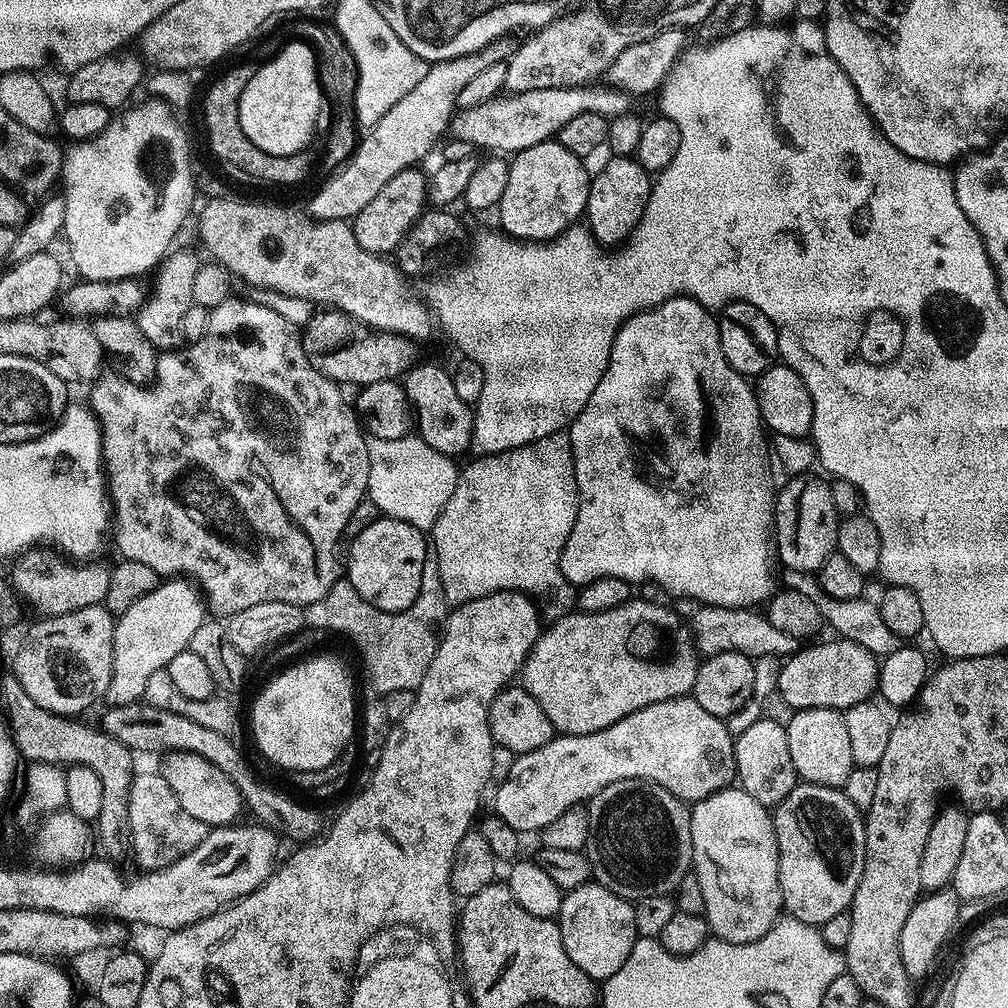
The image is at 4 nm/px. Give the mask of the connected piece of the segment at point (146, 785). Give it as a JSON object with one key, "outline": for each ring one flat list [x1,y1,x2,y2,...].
{"outline":[[137,771,133,775,130,786,130,852,133,857,136,855,141,869,151,870,170,866,175,860,194,850,206,838,209,831,209,825,198,822,198,818,193,818,190,814,186,814,186,810,182,810,182,804,178,802,174,792,166,786,159,771]]}

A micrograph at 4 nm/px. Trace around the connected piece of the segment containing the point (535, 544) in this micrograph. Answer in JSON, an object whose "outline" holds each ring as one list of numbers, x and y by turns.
{"outline":[[555,432,521,448,493,456,477,455,459,469,454,492,430,529,430,548,436,553,442,590,449,605,465,604,495,592,521,592,529,598,556,596,566,581,560,569,562,550,578,518,580,495,574,478,572,447,564,432]]}

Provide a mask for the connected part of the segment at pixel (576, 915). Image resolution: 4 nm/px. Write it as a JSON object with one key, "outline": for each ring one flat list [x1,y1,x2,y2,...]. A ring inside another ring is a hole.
{"outline":[[589,882,564,893,558,923,562,946,570,954,570,962,591,980,603,982,610,978,630,958,630,950,638,939,634,926,634,904,619,891,611,892,597,882]]}

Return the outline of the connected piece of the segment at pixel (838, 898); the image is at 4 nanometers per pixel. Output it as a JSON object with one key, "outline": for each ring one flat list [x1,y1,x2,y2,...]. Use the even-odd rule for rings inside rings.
{"outline":[[800,782,794,790,790,790,790,794,786,794,781,804,776,805,774,823,778,846,778,882,784,899,783,911,787,915,813,926,821,926,851,909,854,890,858,890,864,865,864,822,861,809,855,808,838,788]]}

